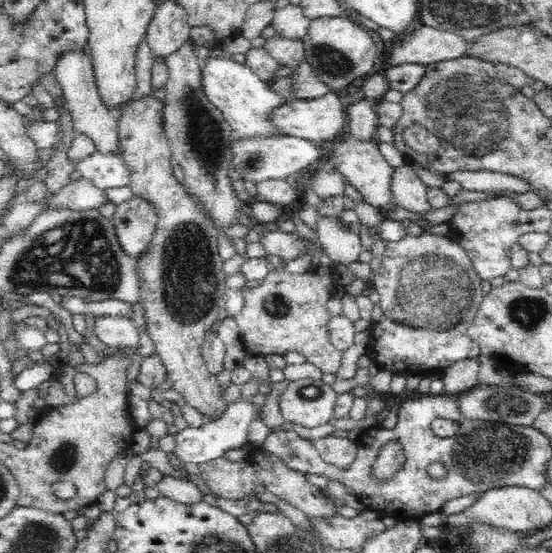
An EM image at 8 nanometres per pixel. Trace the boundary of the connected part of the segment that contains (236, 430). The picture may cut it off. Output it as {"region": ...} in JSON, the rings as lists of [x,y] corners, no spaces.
{"region":[[[241,396],[236,401],[229,403],[220,419],[211,422],[205,421],[198,428],[188,426],[183,430],[178,430],[175,435],[174,455],[180,460],[180,463],[200,465],[202,462],[206,463],[224,456],[225,451],[245,448],[247,446],[248,427],[254,421],[254,409],[252,401]]]}

